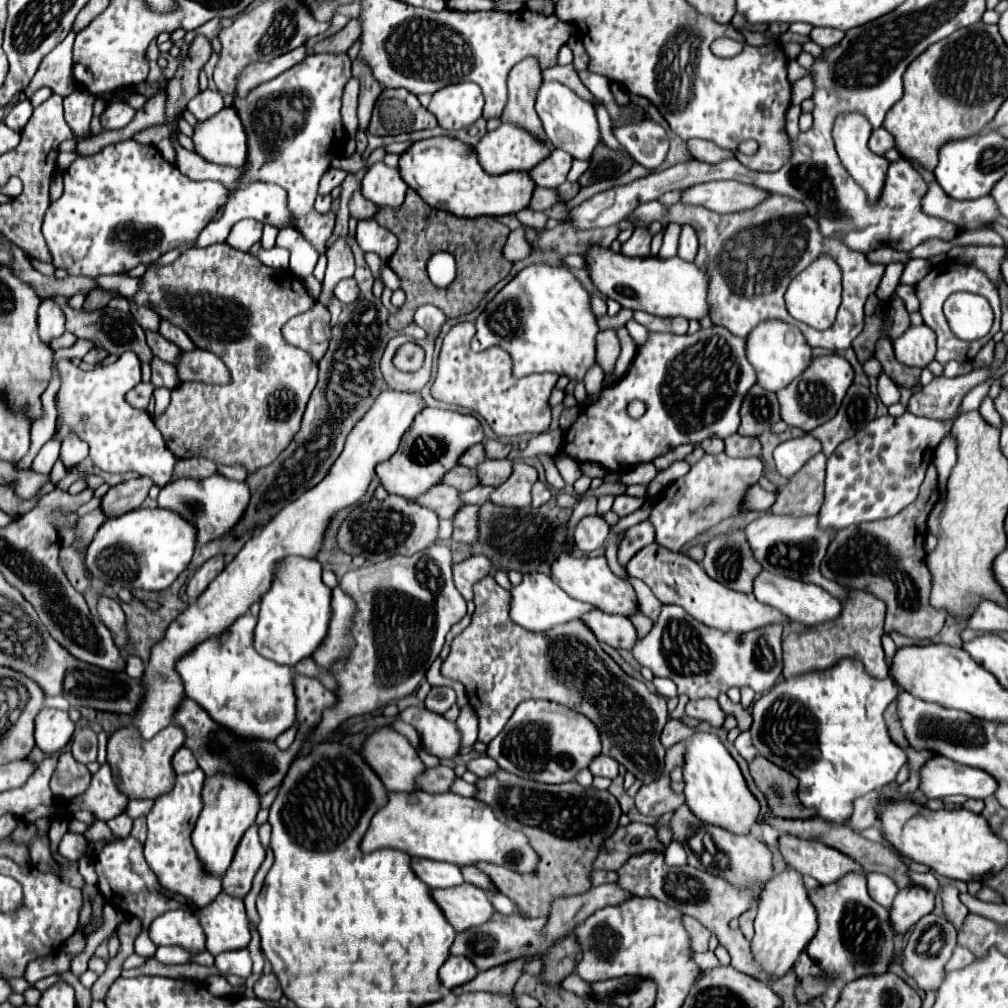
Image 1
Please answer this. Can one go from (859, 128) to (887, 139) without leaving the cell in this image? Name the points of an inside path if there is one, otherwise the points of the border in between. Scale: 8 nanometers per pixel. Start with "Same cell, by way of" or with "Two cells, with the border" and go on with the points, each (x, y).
Two cells, with the border (872, 129), (872, 134), (870, 140), (868, 141), (869, 148), (879, 156), (886, 155)

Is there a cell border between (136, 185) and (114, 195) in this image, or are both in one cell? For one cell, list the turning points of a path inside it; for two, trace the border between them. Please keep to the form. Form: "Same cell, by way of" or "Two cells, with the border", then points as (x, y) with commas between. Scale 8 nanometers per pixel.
Same cell, by way of (131, 194)

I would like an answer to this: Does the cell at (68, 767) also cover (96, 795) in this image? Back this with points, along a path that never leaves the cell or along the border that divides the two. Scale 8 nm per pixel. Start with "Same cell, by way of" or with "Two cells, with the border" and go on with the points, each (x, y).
Two cells, with the border (64, 802), (72, 800), (73, 798), (76, 798), (77, 796), (81, 796), (81, 794), (86, 793), (92, 782), (92, 774)

